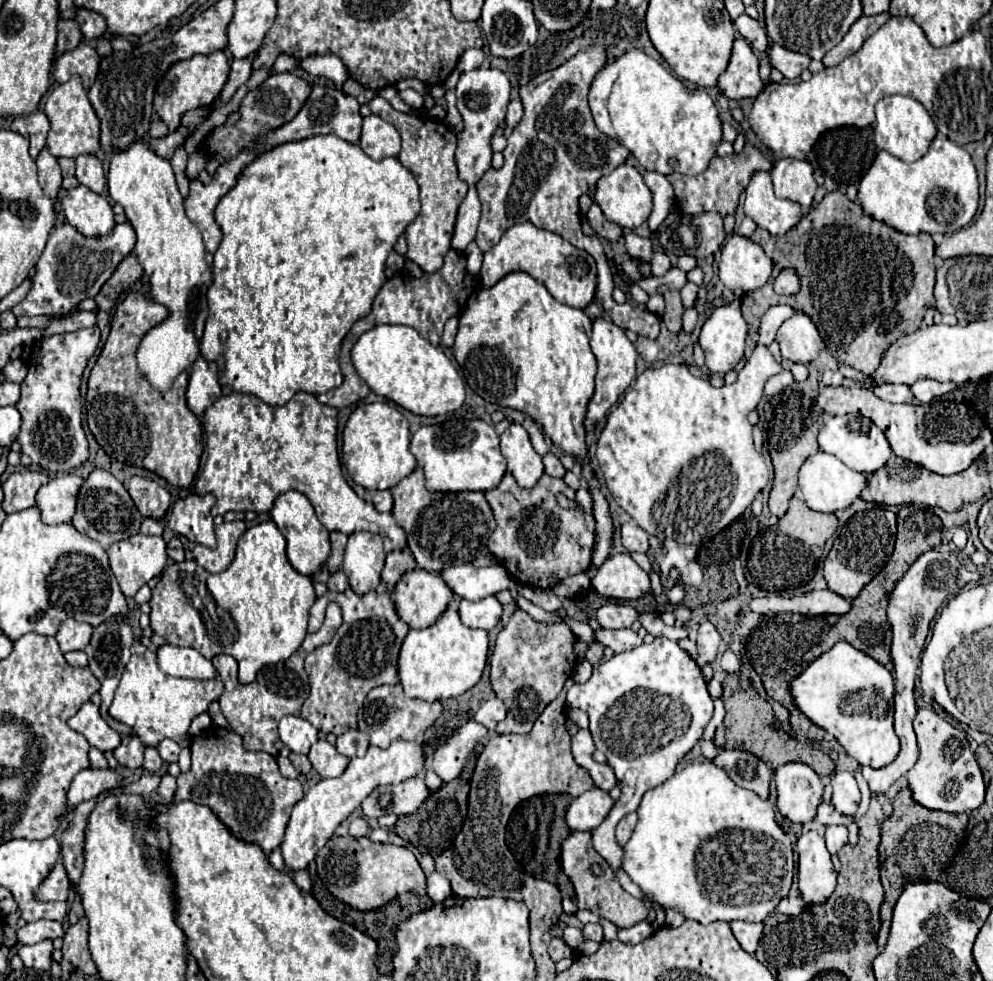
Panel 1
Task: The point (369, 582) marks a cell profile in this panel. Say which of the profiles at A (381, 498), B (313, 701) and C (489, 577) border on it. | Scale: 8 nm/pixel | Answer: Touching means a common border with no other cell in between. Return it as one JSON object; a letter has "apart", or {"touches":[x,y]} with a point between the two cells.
{"A":"apart","B":{"touches":[361,594]},"C":"apart"}

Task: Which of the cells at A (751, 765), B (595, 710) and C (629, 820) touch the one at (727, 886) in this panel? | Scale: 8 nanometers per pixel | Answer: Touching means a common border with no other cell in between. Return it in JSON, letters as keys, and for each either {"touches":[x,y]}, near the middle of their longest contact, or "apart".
{"A":{"touches":[736,783]},"B":{"touches":[653,788]},"C":{"touches":[633,830]}}

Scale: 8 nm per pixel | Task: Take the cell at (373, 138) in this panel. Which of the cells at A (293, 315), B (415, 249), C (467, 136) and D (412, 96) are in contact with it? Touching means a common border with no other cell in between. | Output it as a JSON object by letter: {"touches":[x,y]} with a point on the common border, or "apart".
{"A":{"touches":[373,158]},"B":{"touches":[394,128]},"C":"apart","D":"apart"}

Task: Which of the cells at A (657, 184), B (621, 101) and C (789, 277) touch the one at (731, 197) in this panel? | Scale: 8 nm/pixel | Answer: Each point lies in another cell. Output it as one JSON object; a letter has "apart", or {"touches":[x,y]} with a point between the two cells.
{"A":{"touches":[672,188]},"B":{"touches":[691,174]},"C":"apart"}

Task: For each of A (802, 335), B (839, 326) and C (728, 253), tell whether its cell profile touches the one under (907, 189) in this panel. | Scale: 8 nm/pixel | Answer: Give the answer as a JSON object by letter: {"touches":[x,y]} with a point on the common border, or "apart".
{"A":"apart","B":{"touches":[888,224]},"C":"apart"}

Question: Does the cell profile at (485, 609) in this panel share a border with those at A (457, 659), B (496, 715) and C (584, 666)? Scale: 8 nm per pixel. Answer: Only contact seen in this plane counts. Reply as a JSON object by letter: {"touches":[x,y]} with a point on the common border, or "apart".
{"A":{"touches":[465,624]},"B":"apart","C":"apart"}

